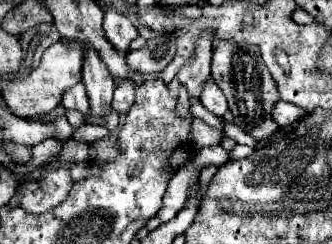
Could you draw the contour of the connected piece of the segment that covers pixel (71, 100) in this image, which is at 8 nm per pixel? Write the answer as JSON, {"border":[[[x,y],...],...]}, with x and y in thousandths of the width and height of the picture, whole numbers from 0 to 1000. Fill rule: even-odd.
{"border":[[[238,336],[214,369],[202,369],[202,385],[190,393],[190,434],[202,451],[232,451],[244,467],[262,467],[268,459],[268,410],[262,410],[250,336]]]}

